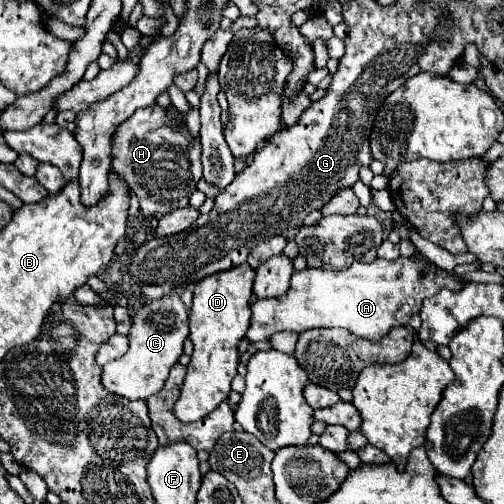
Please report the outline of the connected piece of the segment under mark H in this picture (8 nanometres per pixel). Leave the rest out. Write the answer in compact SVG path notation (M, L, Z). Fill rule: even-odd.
M150 105L138 109L130 119L116 127L112 137L112 169L128 181L132 193L140 201L140 211L146 217L168 213L188 205L188 197L202 177L200 141L188 133L186 125L170 121L168 109Z

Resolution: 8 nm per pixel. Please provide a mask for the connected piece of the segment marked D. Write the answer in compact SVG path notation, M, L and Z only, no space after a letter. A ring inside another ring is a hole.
M248 263L204 277L194 287L194 303L190 309L190 339L194 343L192 361L186 367L186 379L174 413L180 421L192 423L212 413L220 401L228 399L230 383L236 377L238 343L250 327L250 295L256 269Z

